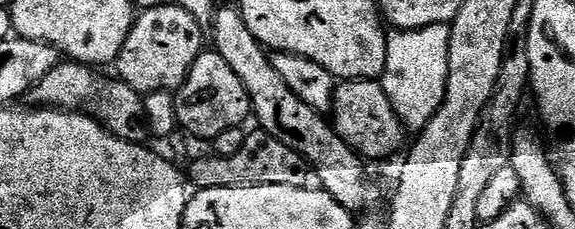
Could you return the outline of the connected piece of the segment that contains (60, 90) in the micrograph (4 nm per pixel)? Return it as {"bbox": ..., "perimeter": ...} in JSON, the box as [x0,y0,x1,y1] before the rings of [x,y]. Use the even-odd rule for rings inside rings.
{"bbox":[32,60,148,143],"perimeter":[[[73,60],[59,61],[58,66],[52,68],[52,72],[48,72],[48,76],[44,76],[44,80],[40,80],[40,84],[34,86],[32,98],[35,98],[38,101],[35,103],[42,108],[85,112],[101,122],[107,130],[111,130],[118,138],[123,138],[125,142],[145,143],[147,141],[145,138],[148,138],[148,127],[144,104],[142,103],[143,95],[136,93],[132,88],[128,88],[128,84],[124,84],[121,80],[115,80],[113,77],[111,77],[112,79],[101,78],[98,74],[101,73],[95,72],[91,67],[80,62]]]}

